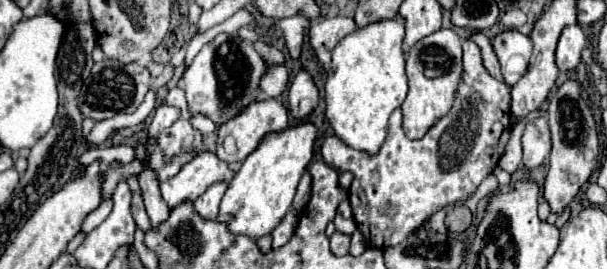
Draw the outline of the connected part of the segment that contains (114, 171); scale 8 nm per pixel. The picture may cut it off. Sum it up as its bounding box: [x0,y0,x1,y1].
[102,160,144,198]

